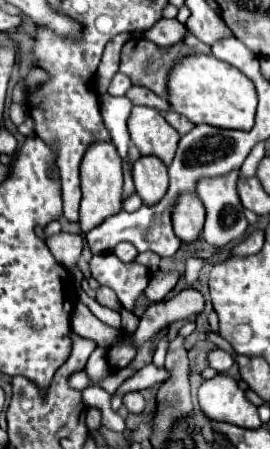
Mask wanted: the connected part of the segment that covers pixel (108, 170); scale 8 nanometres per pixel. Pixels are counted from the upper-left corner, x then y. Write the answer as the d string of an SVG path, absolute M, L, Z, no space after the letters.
M96 142L88 146L88 152L84 154L80 164L80 180L80 228L82 232L90 232L98 224L102 224L104 218L118 214L122 210L122 162L112 142Z

